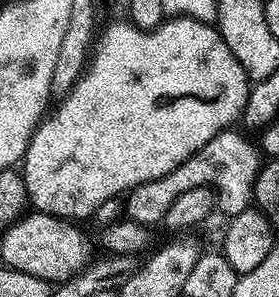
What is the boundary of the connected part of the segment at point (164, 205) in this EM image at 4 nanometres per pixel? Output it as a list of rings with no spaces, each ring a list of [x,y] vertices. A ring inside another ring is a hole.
[[[230,128],[224,130],[223,132],[219,132],[219,136],[215,136],[211,140],[207,140],[207,144],[203,144],[203,148],[199,148],[199,152],[195,152],[187,160],[183,160],[183,164],[179,164],[179,168],[175,168],[171,172],[167,172],[167,176],[159,176],[155,180],[147,180],[147,184],[139,184],[138,186],[136,186],[134,190],[128,191],[127,199],[129,198],[129,203],[127,203],[125,206],[126,212],[129,213],[126,214],[128,221],[138,222],[139,224],[143,224],[144,226],[149,226],[150,224],[154,224],[153,222],[160,223],[162,219],[164,219],[165,217],[167,208],[171,208],[171,204],[175,204],[176,198],[178,198],[179,196],[183,196],[183,192],[189,191],[190,188],[199,188],[200,186],[207,186],[215,191],[217,196],[216,209],[220,211],[220,213],[222,210],[222,212],[225,213],[225,216],[232,216],[234,214],[238,214],[239,212],[243,212],[244,210],[250,209],[251,203],[253,202],[253,189],[255,188],[255,180],[259,176],[259,172],[261,171],[263,165],[263,155],[260,149],[258,149],[258,147],[254,145],[254,143],[252,146],[252,144],[249,143],[248,140],[244,138],[244,136],[246,137],[246,135],[242,133],[240,129],[237,128]]]

